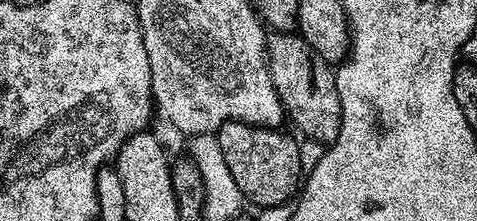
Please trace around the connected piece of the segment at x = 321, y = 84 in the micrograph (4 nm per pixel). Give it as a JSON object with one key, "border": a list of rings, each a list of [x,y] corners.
{"border":[[[297,32],[271,33],[266,40],[266,59],[270,61],[272,84],[276,84],[276,92],[289,121],[294,121],[293,129],[303,139],[312,142],[334,142],[336,136],[340,136],[342,109],[331,63],[326,62],[324,56],[320,56],[320,52],[309,46]]]}

